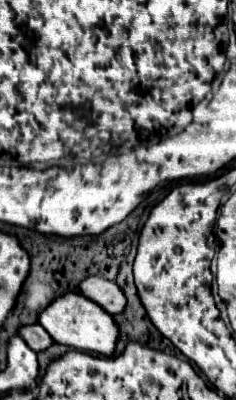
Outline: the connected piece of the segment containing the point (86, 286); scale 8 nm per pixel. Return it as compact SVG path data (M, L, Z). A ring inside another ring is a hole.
M90 276L80 284L80 292L92 302L100 304L108 314L120 314L126 308L126 296L116 282L104 280L100 276Z

